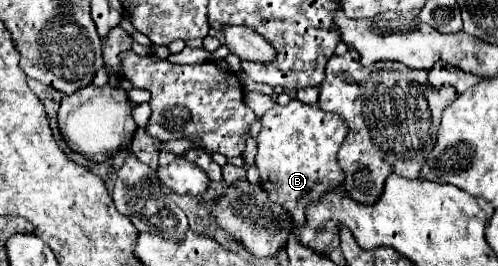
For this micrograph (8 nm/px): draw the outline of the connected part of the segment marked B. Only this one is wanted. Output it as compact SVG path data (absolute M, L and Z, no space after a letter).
M297 98L287 106L275 104L261 116L261 124L255 158L261 172L261 188L271 202L285 208L293 226L305 226L307 206L343 184L345 174L337 164L337 150L347 136L347 124L339 114L323 112L317 104L309 106Z

